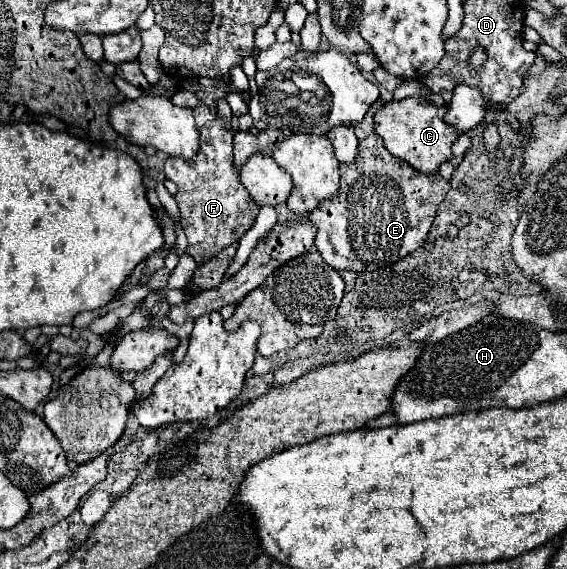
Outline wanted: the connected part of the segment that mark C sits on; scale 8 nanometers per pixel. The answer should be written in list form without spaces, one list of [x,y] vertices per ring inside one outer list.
[[[411,96],[399,102],[387,102],[383,104],[375,114],[375,132],[383,138],[385,148],[397,156],[403,158],[407,164],[411,164],[421,174],[437,174],[439,166],[453,158],[451,146],[459,138],[459,132],[449,126],[443,116],[447,108],[445,106],[433,106],[419,96]]]

